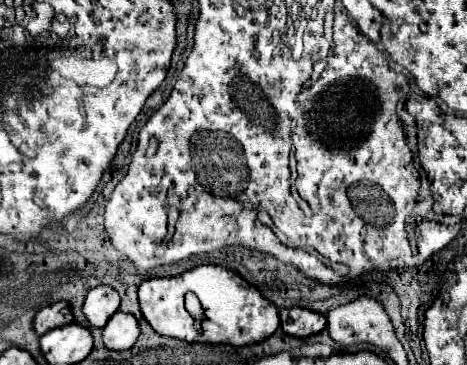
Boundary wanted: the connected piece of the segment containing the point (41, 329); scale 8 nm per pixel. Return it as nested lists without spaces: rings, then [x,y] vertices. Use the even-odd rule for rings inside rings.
[[[56,302],[56,304],[50,304],[46,308],[42,308],[34,320],[32,320],[32,326],[34,326],[34,332],[38,336],[46,334],[48,330],[54,330],[54,328],[60,328],[60,326],[66,326],[72,322],[72,312],[70,312],[70,306],[68,302]]]

